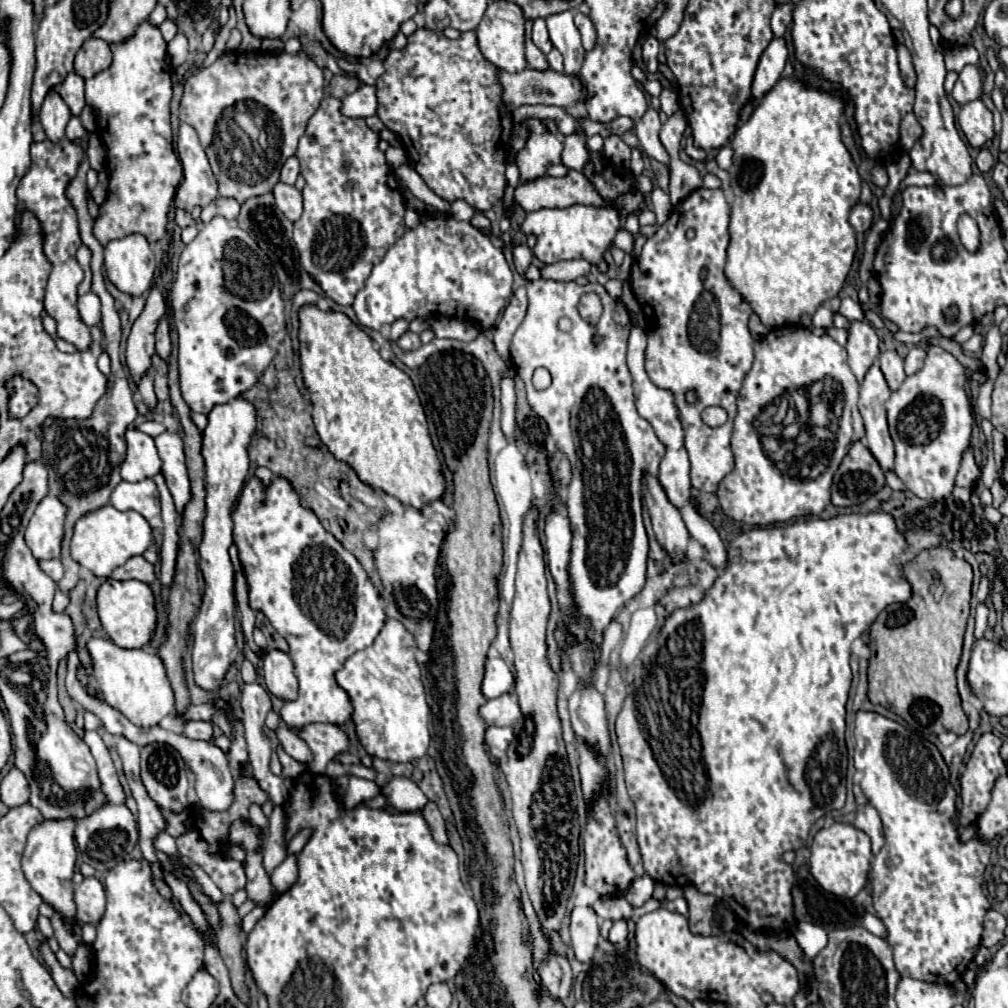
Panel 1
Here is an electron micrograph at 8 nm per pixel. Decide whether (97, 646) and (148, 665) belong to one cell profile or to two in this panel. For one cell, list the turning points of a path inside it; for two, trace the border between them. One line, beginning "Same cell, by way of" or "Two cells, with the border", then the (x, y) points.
Same cell, by way of (122, 662)

